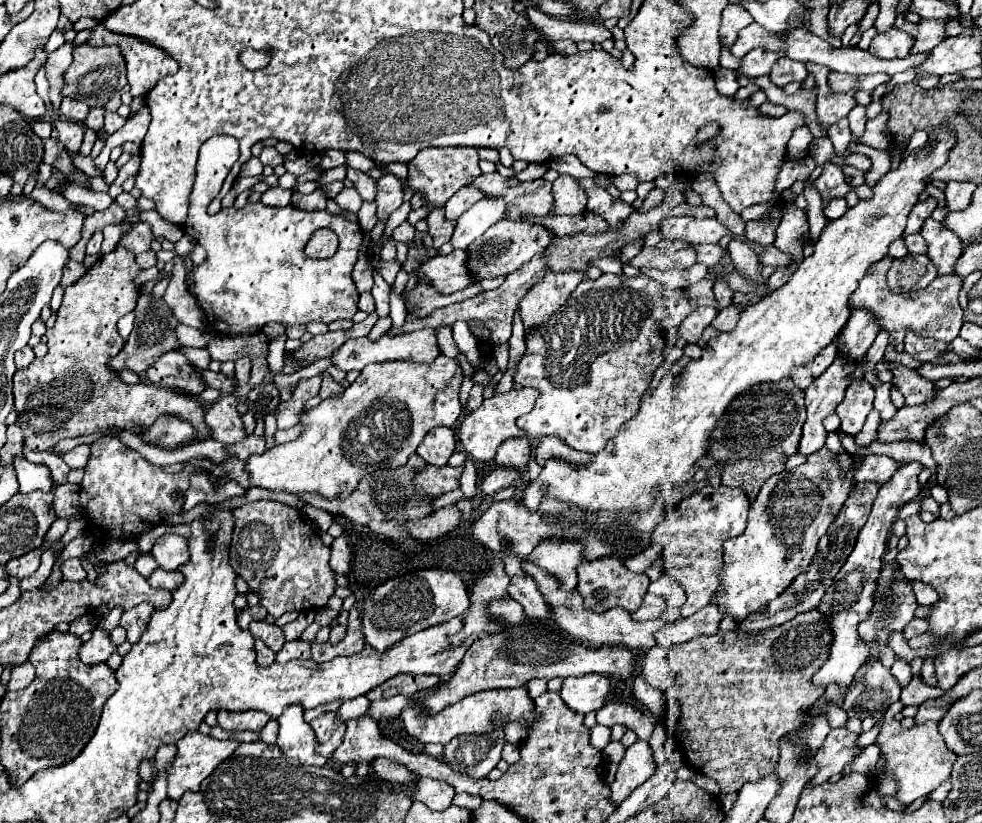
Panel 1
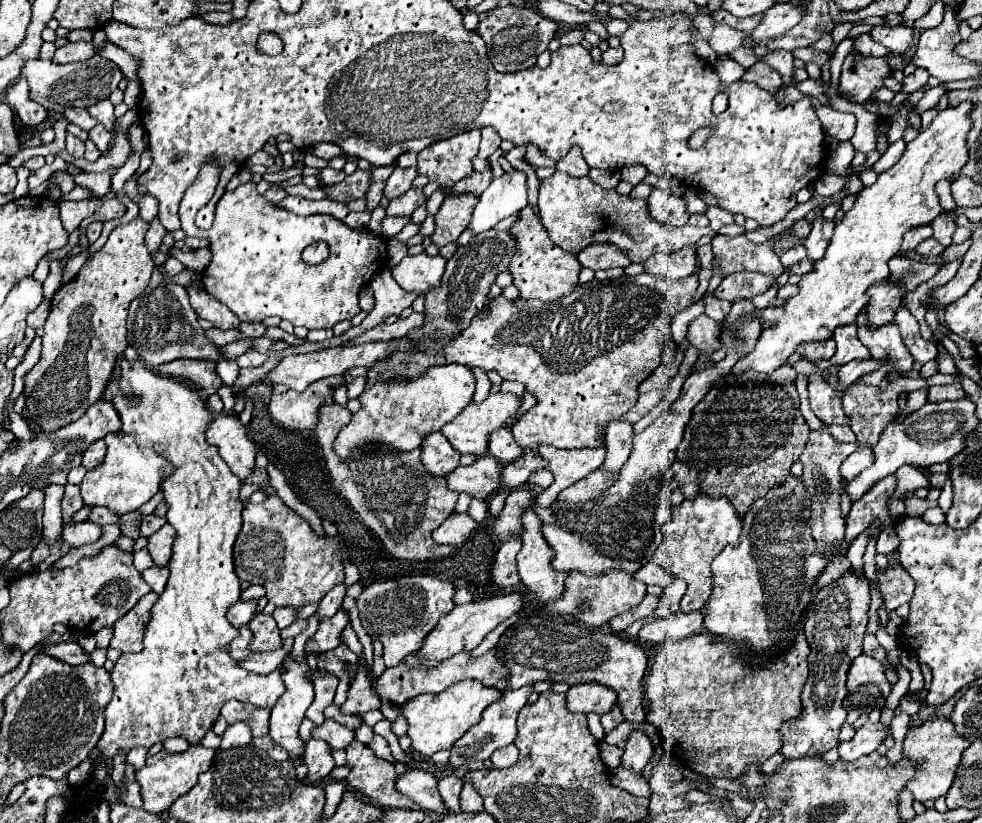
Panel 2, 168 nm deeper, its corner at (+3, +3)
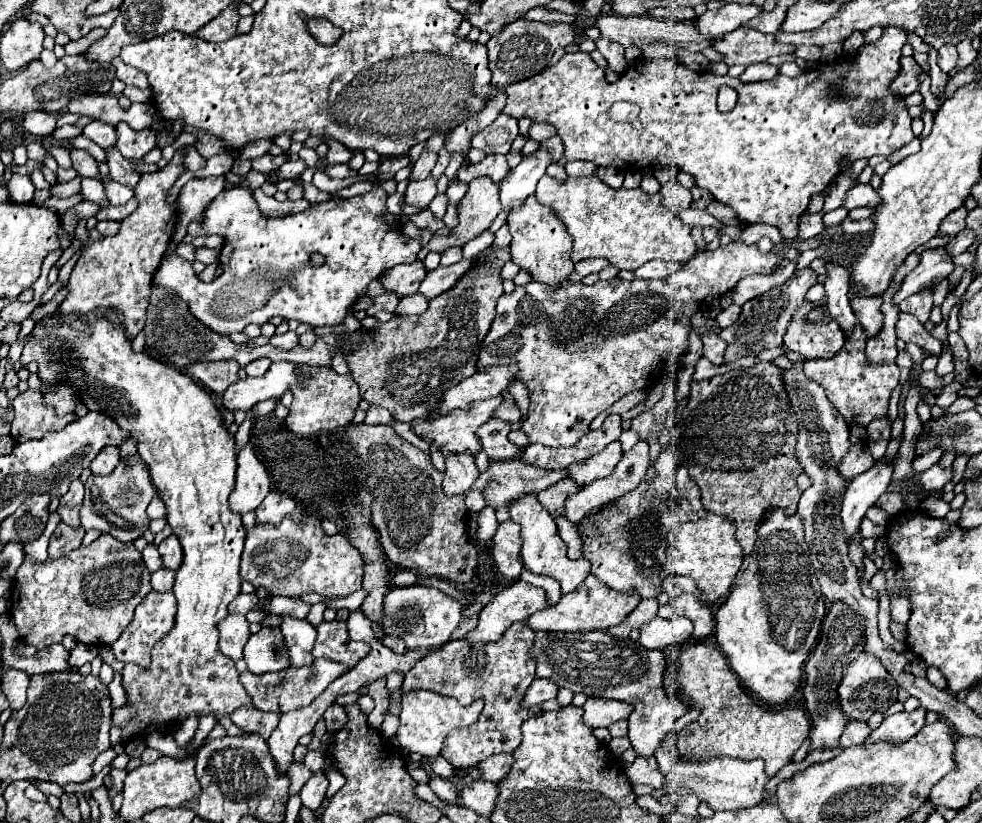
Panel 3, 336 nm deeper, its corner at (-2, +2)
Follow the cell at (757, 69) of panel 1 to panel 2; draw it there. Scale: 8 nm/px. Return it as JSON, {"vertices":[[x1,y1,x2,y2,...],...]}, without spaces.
{"vertices":[[775,3,771,9,767,9,761,17,761,23,751,33,751,37,755,41,753,53,757,55,757,59,763,59,771,53,769,49,765,49,765,41,771,41,773,37,787,33,791,27,795,27,801,21,801,15,803,15,801,5]]}

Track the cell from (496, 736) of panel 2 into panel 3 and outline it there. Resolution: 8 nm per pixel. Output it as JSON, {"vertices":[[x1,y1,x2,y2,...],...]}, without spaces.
{"vertices":[[534,680,532,686,528,688,526,696,524,696,524,706,536,706,536,704,542,704,546,700,552,700,556,698,558,694,558,686,550,680]]}

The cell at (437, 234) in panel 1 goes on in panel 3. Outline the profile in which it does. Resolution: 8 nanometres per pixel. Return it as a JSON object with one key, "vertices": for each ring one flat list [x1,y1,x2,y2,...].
{"vertices":[[490,178,472,180,466,196,458,204,460,224,452,230,454,234,450,238,430,238,430,242,420,250,418,258,424,260,428,252,444,252,450,246,464,246,468,240,486,230,500,212,502,204,498,202,498,182]]}

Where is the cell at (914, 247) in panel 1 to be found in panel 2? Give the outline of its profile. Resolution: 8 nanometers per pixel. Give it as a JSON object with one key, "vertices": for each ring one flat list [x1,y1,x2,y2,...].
{"vertices":[[929,239,929,241,921,241,921,245,917,245,915,253,923,255,923,257,937,257,945,251,943,245,939,245,935,239]]}

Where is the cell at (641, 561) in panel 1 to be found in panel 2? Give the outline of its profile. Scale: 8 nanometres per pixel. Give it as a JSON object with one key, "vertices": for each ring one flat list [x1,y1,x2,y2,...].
{"vertices":[[655,561,645,563,645,565,639,569,639,573,635,573,633,577,639,579,639,581,643,581,643,583,647,583,647,585,655,583,655,585,659,585,659,587,667,587,667,585,673,581,673,575,669,575,669,573,667,573,661,565,657,565]]}

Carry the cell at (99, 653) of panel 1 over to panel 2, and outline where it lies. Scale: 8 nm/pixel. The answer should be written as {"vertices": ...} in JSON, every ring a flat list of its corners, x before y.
{"vertices":[[75,641,43,647,43,653,51,655,51,657,57,657,57,659,69,663,69,665,81,665,81,663,89,663,91,661,91,655]]}

